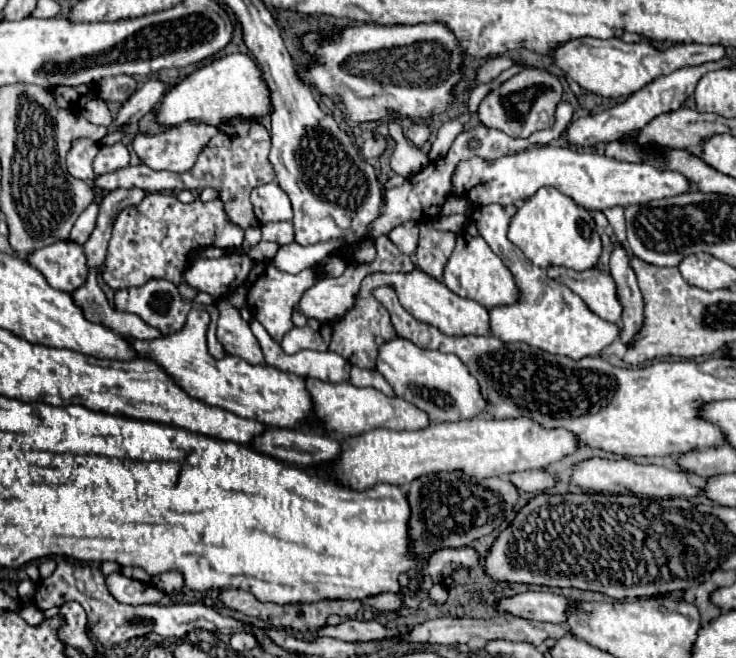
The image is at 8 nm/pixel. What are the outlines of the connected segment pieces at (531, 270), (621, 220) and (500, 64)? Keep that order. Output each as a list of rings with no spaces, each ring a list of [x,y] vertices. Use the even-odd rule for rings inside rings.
[[[489,204],[477,208],[469,216],[469,230],[485,238],[489,248],[505,262],[505,266],[511,270],[515,284],[519,288],[519,300],[509,306],[497,306],[489,308],[489,332],[491,336],[501,338],[503,342],[525,342],[533,348],[545,350],[549,354],[561,354],[569,356],[573,360],[585,358],[585,356],[597,356],[605,346],[609,346],[617,336],[619,330],[613,322],[597,318],[577,294],[573,294],[567,286],[553,284],[545,278],[543,270],[533,266],[523,252],[507,240],[507,228],[511,224],[513,214],[517,208],[503,206],[503,204]]]
[[[613,206],[613,208],[607,208],[605,210],[605,216],[609,220],[609,226],[611,226],[611,238],[613,242],[621,244],[627,248],[627,240],[625,240],[625,216],[623,216],[623,208],[621,206]]]
[[[503,56],[491,58],[491,60],[487,60],[483,66],[479,66],[479,68],[475,70],[473,80],[475,80],[477,84],[487,84],[487,82],[495,80],[503,70],[507,70],[507,68],[511,68],[511,66],[513,66],[513,62],[511,62],[509,58],[503,58]]]

